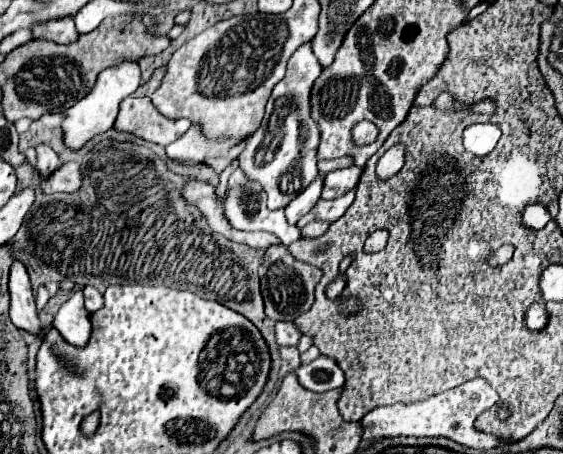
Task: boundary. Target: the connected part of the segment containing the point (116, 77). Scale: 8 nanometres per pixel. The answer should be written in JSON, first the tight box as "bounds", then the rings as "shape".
{"bounds":[61,61,141,151],"shape":[[[123,61],[121,65],[115,65],[115,67],[99,73],[99,79],[97,79],[95,87],[91,89],[91,93],[65,111],[65,119],[61,123],[65,147],[71,151],[79,151],[95,135],[101,135],[107,129],[111,129],[115,123],[115,117],[119,113],[119,103],[125,97],[129,97],[131,93],[135,93],[139,89],[139,85],[141,85],[141,71],[139,71],[139,65],[133,61]]]}

